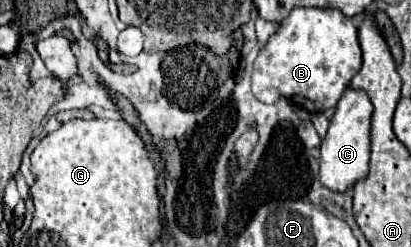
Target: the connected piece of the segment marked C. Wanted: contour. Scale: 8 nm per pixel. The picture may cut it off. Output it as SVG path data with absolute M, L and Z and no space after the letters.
M345 87L341 99L335 105L335 115L331 119L327 137L321 143L321 183L331 191L349 191L359 179L367 175L369 169L369 131L371 131L373 105L365 91Z

